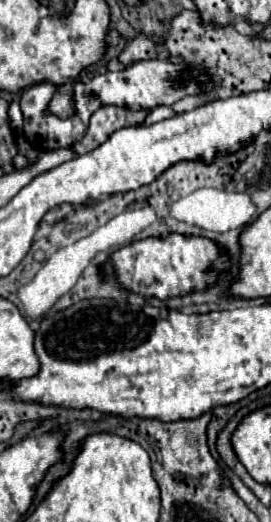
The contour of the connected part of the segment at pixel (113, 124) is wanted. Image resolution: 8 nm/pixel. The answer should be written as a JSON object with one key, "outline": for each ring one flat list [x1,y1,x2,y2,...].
{"outline":[[103,106,91,116,91,124,87,128,87,134,81,142,77,142,73,148,77,154,87,154,99,144,103,144,115,130,125,128,125,126,135,126,141,124,145,118,145,110,131,112,127,108,117,108,117,106]]}

